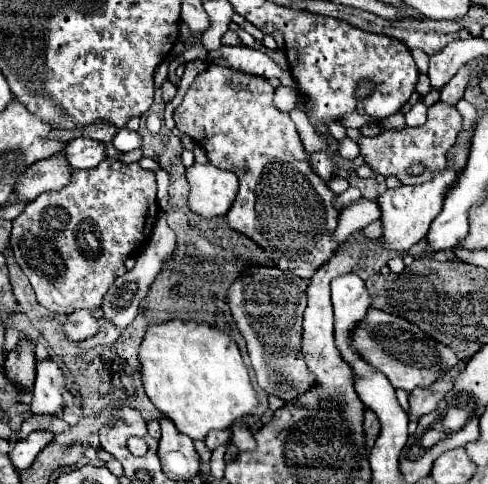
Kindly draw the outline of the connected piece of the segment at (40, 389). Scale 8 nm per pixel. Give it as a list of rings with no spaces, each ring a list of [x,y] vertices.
[[[38,361],[36,367],[36,383],[32,389],[32,403],[30,409],[32,413],[48,413],[48,415],[62,415],[64,409],[64,399],[60,389],[66,387],[64,383],[64,373],[62,369],[52,361]]]

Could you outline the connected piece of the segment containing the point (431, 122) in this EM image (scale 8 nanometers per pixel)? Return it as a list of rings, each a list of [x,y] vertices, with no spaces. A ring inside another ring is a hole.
[[[436,103],[434,107],[428,109],[428,121],[422,127],[414,127],[414,129],[402,129],[402,131],[382,131],[374,137],[360,137],[358,145],[360,145],[360,153],[366,161],[366,165],[370,165],[374,171],[382,173],[382,175],[396,175],[404,185],[418,185],[424,181],[430,181],[436,173],[444,171],[446,167],[446,151],[454,145],[456,135],[460,131],[460,113],[456,111],[456,107],[450,107],[446,103]],[[412,161],[420,161],[426,165],[426,173],[420,177],[412,177],[408,175],[408,167],[412,165]]]

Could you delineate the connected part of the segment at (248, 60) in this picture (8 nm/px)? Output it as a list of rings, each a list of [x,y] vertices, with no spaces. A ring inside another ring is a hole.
[[[222,45],[220,49],[208,53],[208,63],[238,69],[242,73],[258,75],[258,77],[264,77],[264,79],[276,77],[276,79],[280,79],[280,85],[290,87],[296,93],[300,93],[300,87],[292,79],[290,71],[282,71],[268,55],[264,55],[256,49],[250,49],[250,47],[224,47]]]

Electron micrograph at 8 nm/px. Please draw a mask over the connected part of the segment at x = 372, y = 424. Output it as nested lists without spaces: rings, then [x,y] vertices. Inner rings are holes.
[[[366,411],[364,413],[364,437],[366,437],[366,449],[370,451],[374,447],[374,441],[380,433],[380,423],[376,421],[374,413],[372,411]]]

